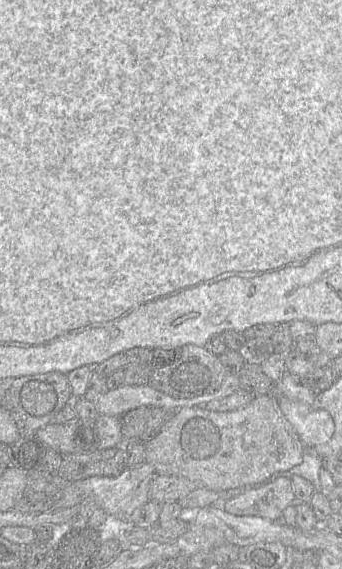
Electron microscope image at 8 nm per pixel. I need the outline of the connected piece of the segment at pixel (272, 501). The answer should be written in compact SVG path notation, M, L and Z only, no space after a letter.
M279 477L219 504L222 504L223 510L235 516L255 516L277 521L284 509L294 503L291 478Z

